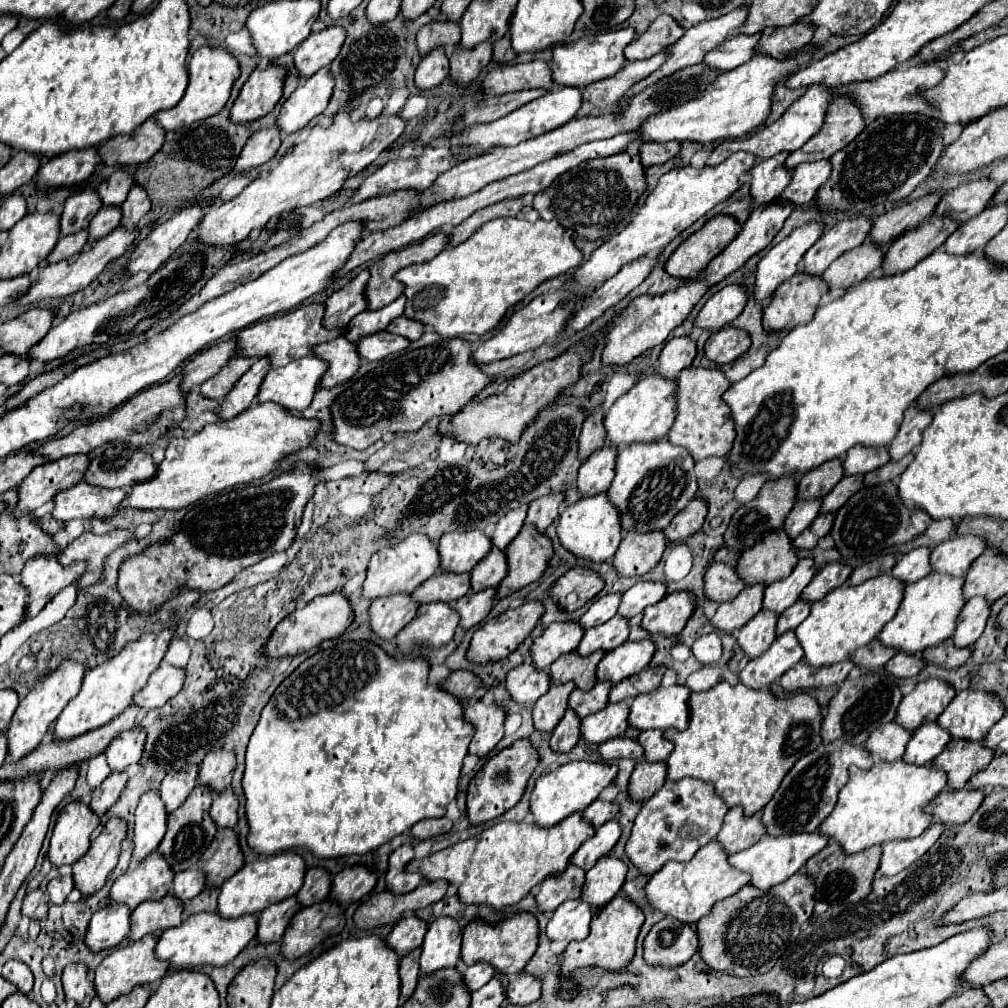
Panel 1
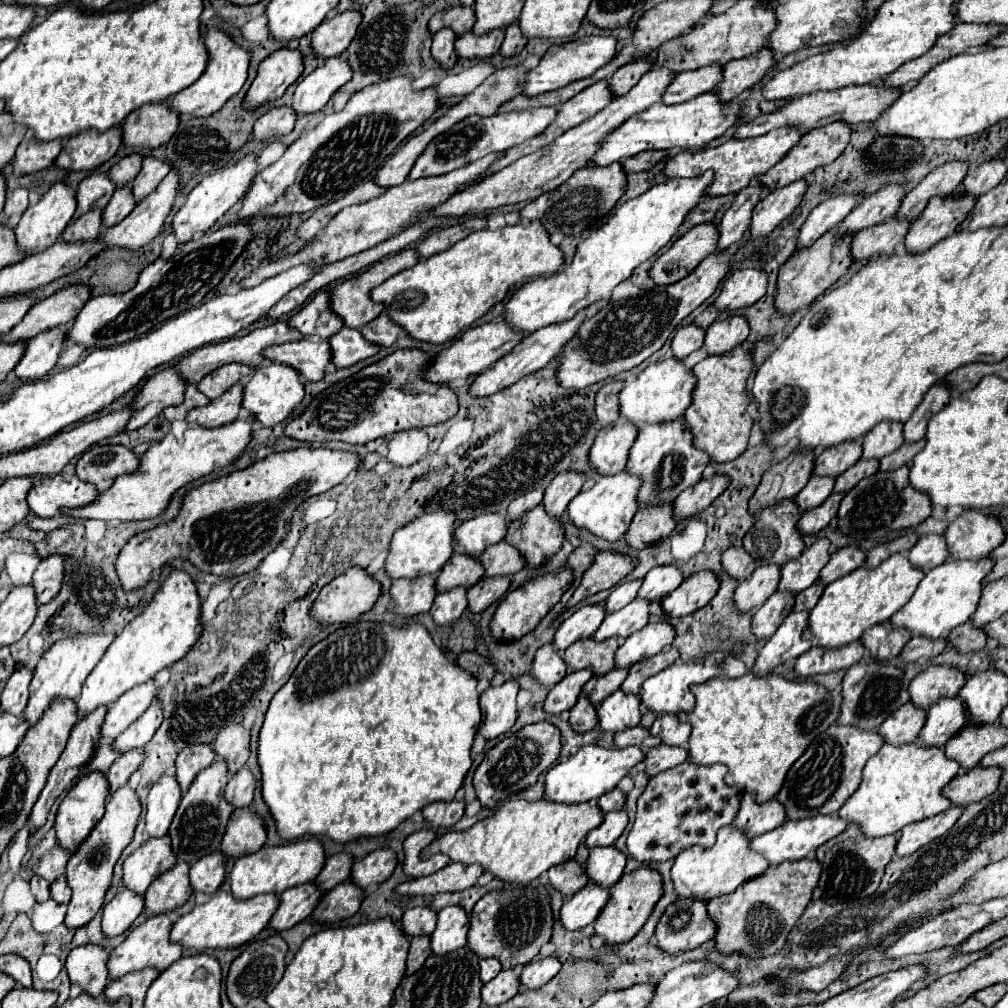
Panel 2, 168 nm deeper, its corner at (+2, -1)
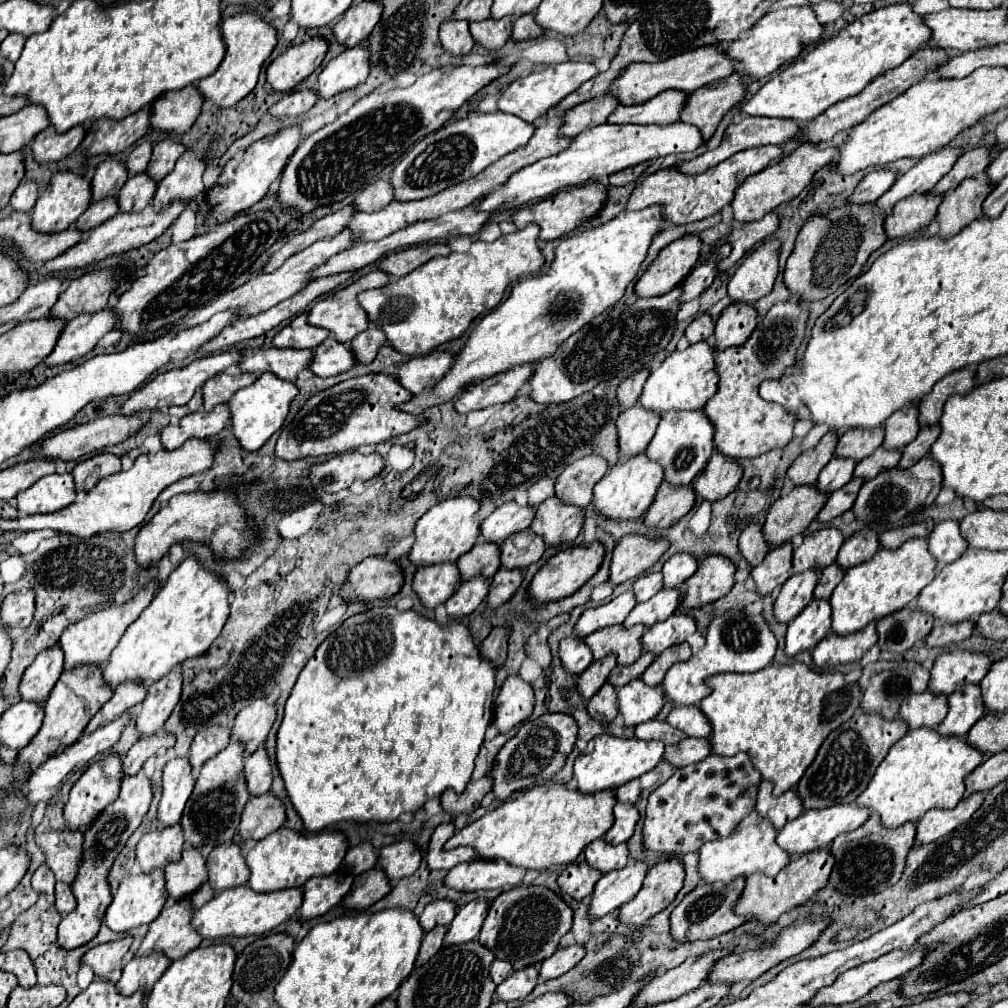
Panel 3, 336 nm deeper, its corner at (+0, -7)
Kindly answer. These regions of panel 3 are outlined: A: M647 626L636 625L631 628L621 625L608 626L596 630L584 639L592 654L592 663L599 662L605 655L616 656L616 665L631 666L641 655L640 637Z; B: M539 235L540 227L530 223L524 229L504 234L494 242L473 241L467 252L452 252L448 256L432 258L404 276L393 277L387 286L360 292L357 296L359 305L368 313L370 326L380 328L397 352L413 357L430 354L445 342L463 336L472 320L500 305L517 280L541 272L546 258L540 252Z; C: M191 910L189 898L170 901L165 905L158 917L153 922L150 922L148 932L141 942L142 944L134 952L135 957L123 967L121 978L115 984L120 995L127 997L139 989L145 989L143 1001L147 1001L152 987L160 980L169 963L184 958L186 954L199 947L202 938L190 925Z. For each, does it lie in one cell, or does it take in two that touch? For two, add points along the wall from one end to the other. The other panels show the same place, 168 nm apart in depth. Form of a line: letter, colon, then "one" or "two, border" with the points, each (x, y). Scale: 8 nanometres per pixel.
A: one
B: one
C: two, border (135, 957), (150, 956), (158, 952), (169, 962)

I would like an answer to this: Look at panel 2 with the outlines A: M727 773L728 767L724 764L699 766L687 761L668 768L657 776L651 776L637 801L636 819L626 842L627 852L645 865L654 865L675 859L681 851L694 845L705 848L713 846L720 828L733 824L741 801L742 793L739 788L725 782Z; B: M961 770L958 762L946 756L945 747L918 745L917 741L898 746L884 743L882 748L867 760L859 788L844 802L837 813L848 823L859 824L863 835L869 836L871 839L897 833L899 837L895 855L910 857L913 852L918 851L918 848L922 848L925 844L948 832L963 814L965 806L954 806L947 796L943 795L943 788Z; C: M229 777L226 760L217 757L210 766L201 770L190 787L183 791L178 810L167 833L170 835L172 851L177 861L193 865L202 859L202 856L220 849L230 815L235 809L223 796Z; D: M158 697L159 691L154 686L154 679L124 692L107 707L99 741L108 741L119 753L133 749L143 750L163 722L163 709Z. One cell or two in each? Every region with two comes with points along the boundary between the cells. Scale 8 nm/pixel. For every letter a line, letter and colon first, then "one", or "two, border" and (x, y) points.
A: one
B: two, border (952, 805), (936, 815), (925, 817), (917, 822), (908, 823), (898, 834)
C: one
D: two, border (157, 697), (134, 719), (111, 743)

